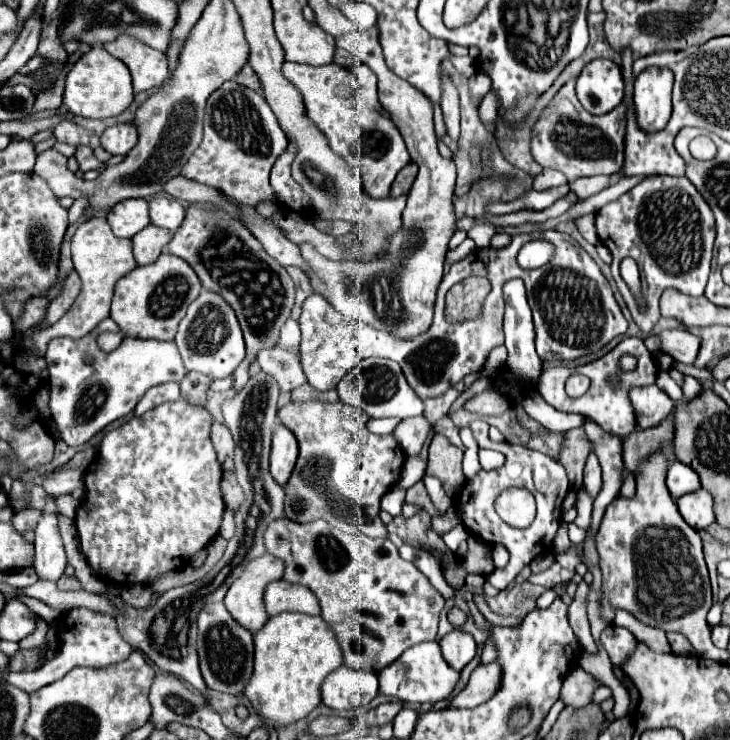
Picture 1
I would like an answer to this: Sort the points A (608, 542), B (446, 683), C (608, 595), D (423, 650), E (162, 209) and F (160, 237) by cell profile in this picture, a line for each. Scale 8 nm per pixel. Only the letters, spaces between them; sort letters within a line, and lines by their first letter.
A C
B D
E
F

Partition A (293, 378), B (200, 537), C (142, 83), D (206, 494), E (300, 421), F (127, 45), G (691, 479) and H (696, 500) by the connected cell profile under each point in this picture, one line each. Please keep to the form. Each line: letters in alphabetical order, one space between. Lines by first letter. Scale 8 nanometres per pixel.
A
B D
C F
E
G
H

